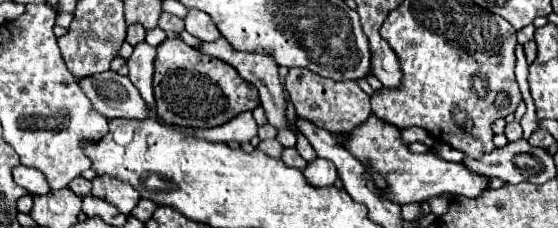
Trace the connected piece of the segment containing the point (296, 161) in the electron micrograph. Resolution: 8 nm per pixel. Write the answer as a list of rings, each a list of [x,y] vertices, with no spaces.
[[[285,149],[283,153],[281,153],[281,161],[287,165],[287,167],[297,167],[297,169],[305,169],[305,165],[307,165],[307,161],[297,153],[297,151],[291,151],[291,149]]]

